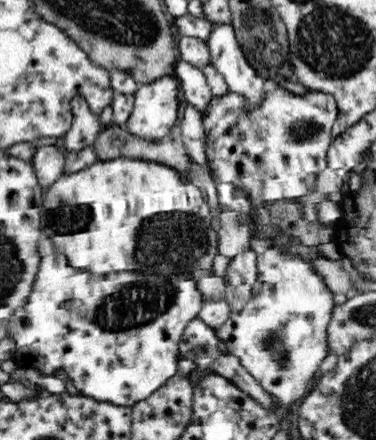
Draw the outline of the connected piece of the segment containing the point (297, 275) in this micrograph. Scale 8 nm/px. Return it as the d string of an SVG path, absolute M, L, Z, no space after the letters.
M217 183L218 201L228 208L242 214L244 223L250 230L250 250L257 255L256 282L252 287L249 301L239 311L231 311L223 325L216 331L219 341L227 347L226 355L236 357L240 364L259 382L259 385L273 394L282 405L291 405L303 401L311 393L312 385L319 377L321 363L329 355L329 323L333 321L335 309L335 294L327 286L325 278L317 272L312 261L306 259L299 252L291 252L283 246L275 246L273 239L259 234L259 217L253 209L253 203L242 197L242 193L235 191L230 183Z

